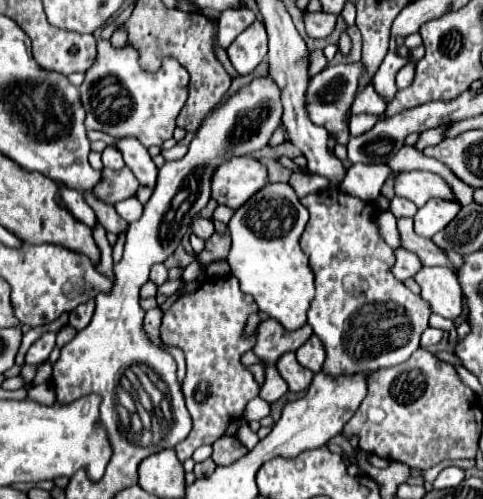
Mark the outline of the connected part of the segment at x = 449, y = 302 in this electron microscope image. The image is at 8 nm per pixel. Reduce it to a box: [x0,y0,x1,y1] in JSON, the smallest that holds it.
[415,267,463,319]

